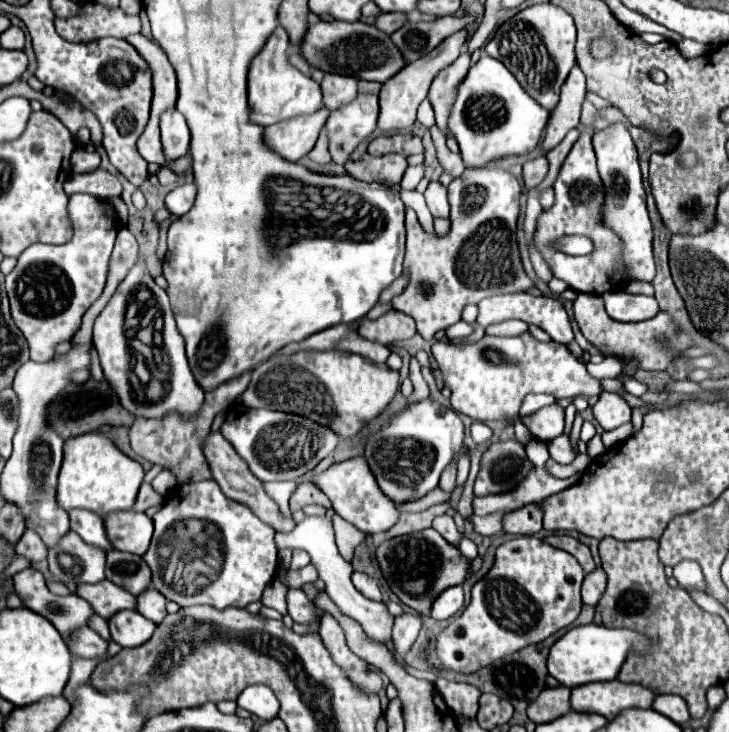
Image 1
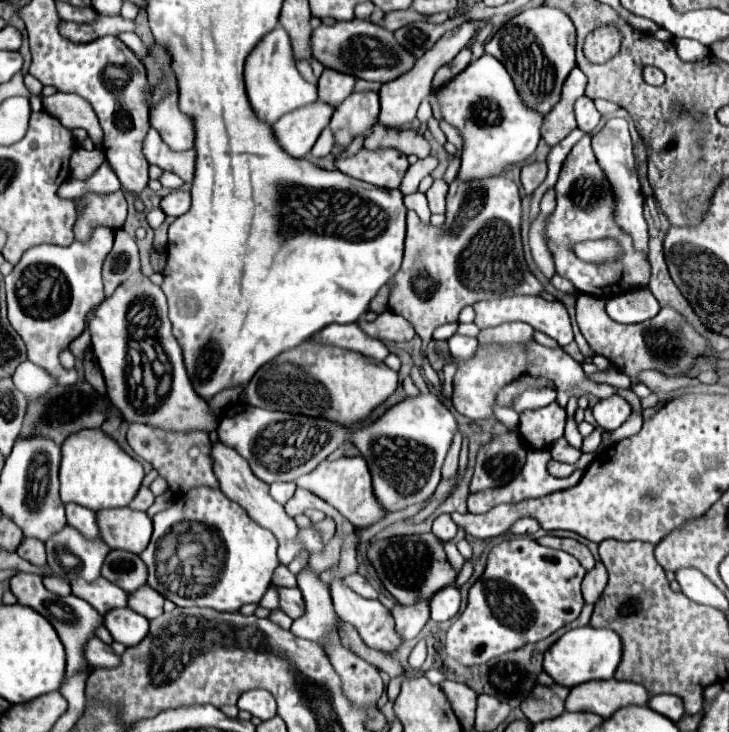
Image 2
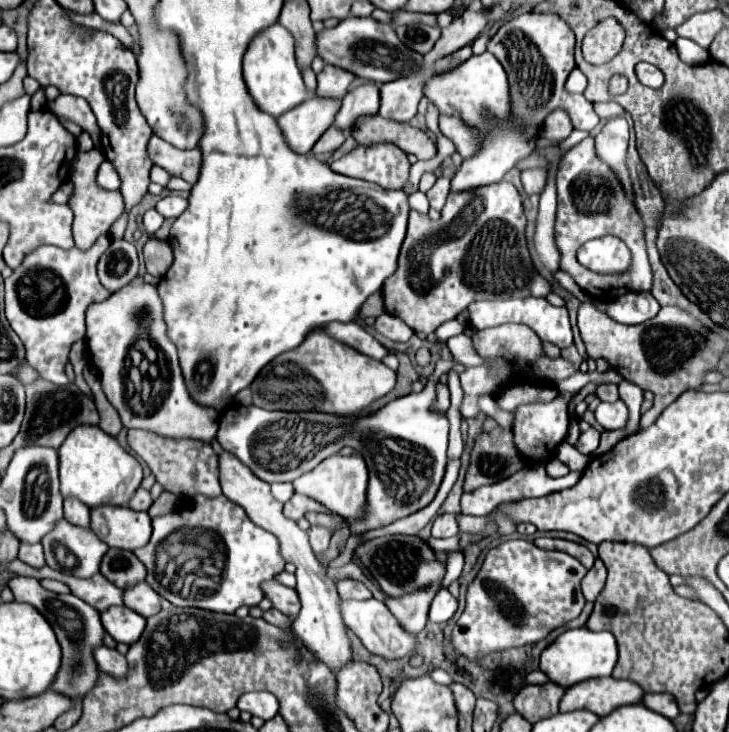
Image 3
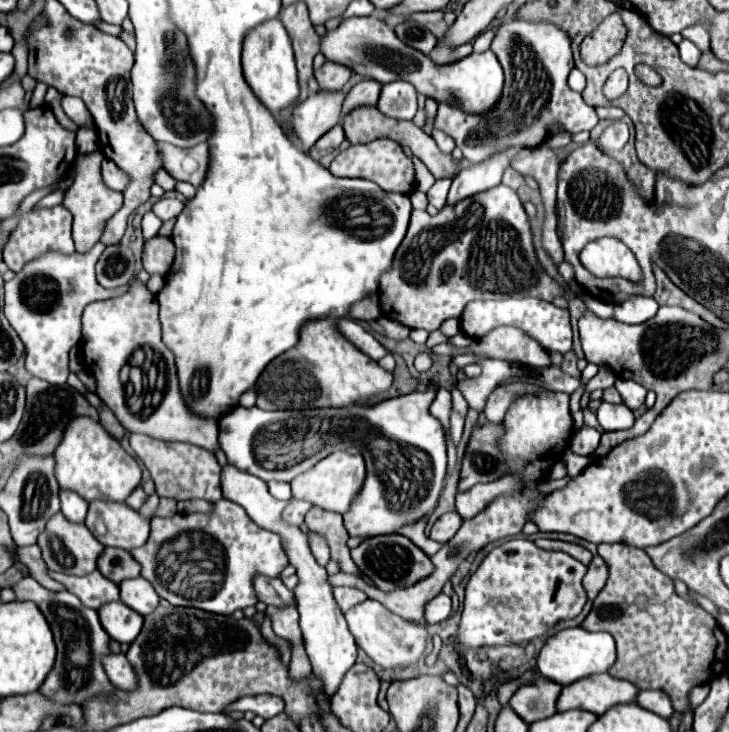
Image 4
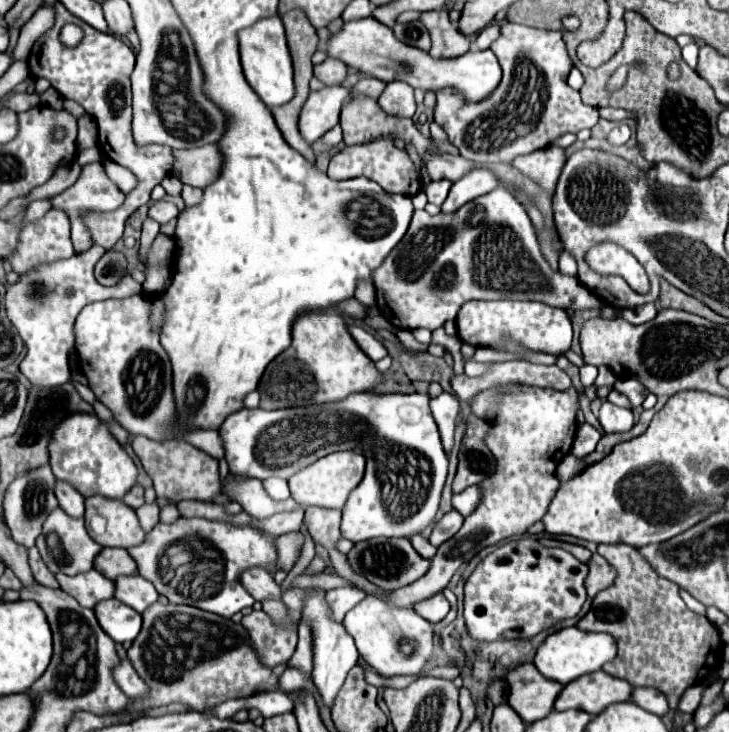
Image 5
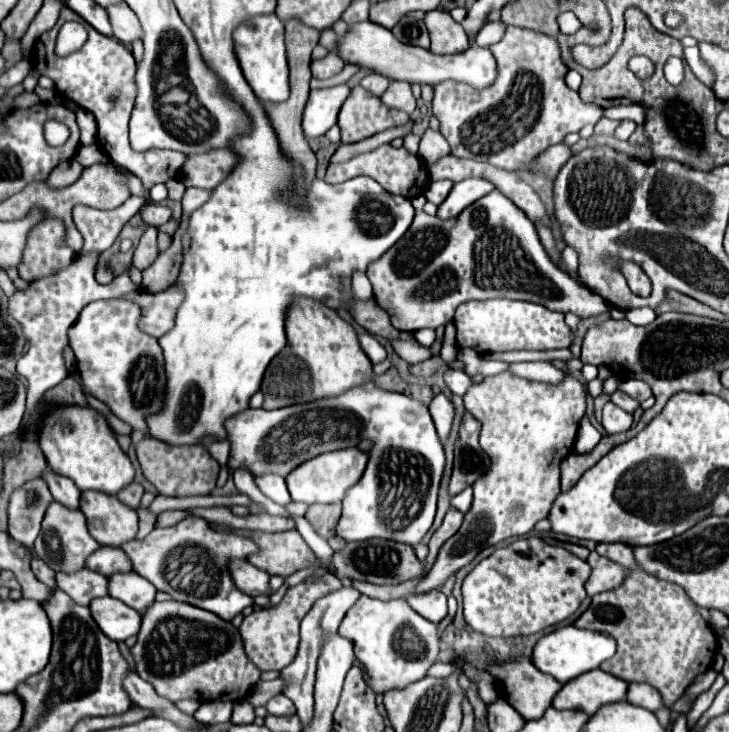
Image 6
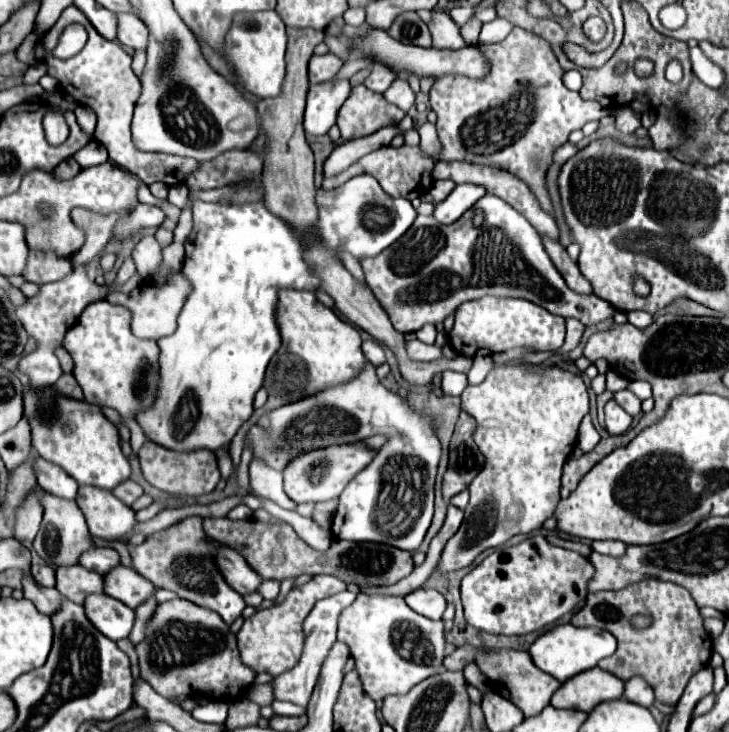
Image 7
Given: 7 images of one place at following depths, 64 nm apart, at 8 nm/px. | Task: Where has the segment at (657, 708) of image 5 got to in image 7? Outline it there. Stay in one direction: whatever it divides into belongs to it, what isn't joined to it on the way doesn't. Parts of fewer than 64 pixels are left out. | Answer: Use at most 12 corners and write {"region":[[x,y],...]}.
{"region":[[634,676],[624,682],[624,698],[644,708],[654,694],[648,682]]}

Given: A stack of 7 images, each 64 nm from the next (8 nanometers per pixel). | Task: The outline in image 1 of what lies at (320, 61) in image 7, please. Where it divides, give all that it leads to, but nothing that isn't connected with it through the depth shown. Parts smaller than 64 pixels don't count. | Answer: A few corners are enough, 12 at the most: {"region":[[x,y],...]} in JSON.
{"region":[[324,74],[324,106],[336,110],[358,94],[352,76]]}

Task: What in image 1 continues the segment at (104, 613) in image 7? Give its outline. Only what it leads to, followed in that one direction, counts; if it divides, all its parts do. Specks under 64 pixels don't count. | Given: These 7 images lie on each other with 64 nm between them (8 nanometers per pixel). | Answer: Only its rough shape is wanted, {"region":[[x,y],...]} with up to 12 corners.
{"region":[[116,612],[108,620],[112,640],[142,646],[156,624],[138,612]]}

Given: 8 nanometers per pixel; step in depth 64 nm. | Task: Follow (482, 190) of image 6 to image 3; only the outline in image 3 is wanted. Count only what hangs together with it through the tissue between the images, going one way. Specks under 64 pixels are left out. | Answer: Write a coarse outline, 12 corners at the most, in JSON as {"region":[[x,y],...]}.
{"region":[[490,52],[432,74],[424,96],[486,132],[454,192],[500,182],[534,150]]}

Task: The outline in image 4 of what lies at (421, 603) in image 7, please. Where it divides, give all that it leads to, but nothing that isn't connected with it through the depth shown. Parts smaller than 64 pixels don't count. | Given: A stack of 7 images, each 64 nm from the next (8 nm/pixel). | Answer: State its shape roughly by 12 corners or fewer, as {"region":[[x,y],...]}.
{"region":[[438,594],[424,608],[428,624],[444,622],[452,612],[452,600]]}

